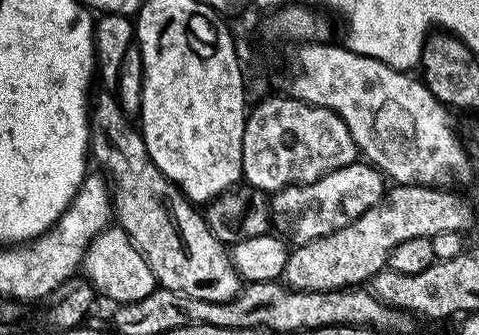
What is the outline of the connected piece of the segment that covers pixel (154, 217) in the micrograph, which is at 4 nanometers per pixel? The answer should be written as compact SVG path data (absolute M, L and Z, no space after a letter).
M101 88L92 95L89 103L89 149L92 161L102 166L100 169L111 183L113 213L116 225L127 232L127 236L139 248L147 260L151 272L155 272L158 287L185 294L195 300L208 302L230 302L241 291L241 277L235 272L233 259L226 243L219 241L205 223L202 211L190 202L180 190L171 188L168 178L164 178L159 168L149 158L145 141L136 129L129 127L130 119L121 108L121 103L110 91Z

